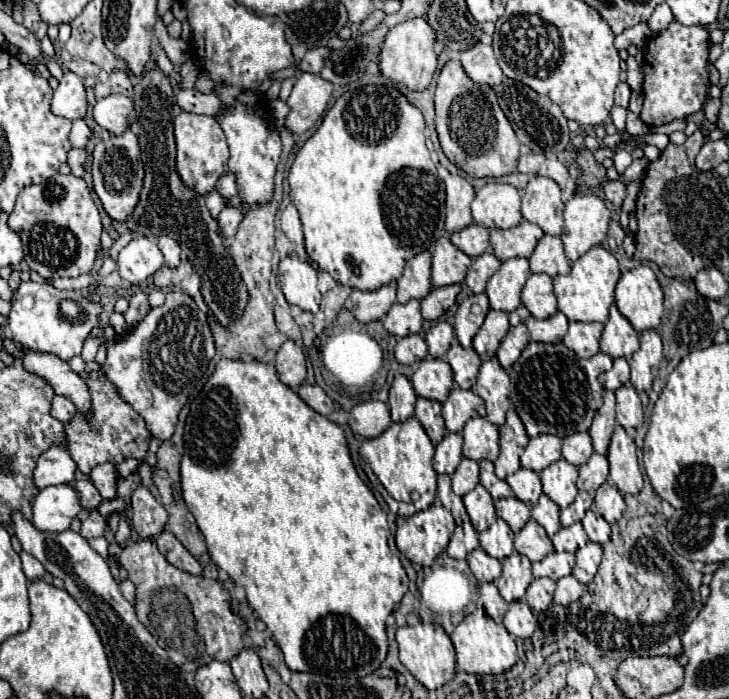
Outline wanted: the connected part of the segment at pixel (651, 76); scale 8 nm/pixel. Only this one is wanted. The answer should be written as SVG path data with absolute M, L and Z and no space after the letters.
M673 21L665 31L657 33L645 51L643 63L643 111L641 121L649 127L685 119L703 109L707 99L707 65L709 65L709 33L703 27L687 27Z

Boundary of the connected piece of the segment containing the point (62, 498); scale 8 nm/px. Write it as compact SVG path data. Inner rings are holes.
M71 485L41 489L33 501L31 523L37 531L59 533L69 529L71 519L81 511L77 493Z

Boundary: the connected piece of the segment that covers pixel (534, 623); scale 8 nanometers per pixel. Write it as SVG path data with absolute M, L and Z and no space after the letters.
M525 599L513 601L509 605L509 611L505 615L505 627L513 637L531 637L533 631L538 627L538 621L533 617L529 605L525 603Z

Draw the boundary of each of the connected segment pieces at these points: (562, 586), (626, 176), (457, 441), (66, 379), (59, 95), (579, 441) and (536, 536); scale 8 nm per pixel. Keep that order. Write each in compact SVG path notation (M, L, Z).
M573 575L561 577L557 581L557 589L555 589L555 603L559 605L569 605L571 601L577 601L585 591L585 585L579 583Z
M647 159L633 161L633 163L631 163L631 165L625 169L625 173L619 177L619 181L623 181L623 183L629 183L629 181L633 181L633 179L643 179L647 165L649 165L649 161L647 161Z
M447 433L443 441L435 447L435 457L433 457L435 471L451 475L461 461L461 447L463 447L463 435Z
M25 349L23 355L25 369L31 369L31 373L39 373L55 391L55 395L63 395L71 399L77 407L77 411L87 413L91 407L91 399L87 393L85 381L75 375L65 361L59 361L59 357L51 357L47 353L33 353Z
M67 71L59 81L59 87L53 93L51 111L65 119L83 119L87 113L87 99L83 79Z
M587 431L573 433L563 439L563 457L571 465L575 465L575 467L583 465L583 461L587 461L587 457L591 457L591 453L593 453L593 445L591 445L591 437Z
M529 519L529 523L515 535L515 551L525 555L529 561L541 561L549 551L553 551L553 545L545 529L535 519Z

